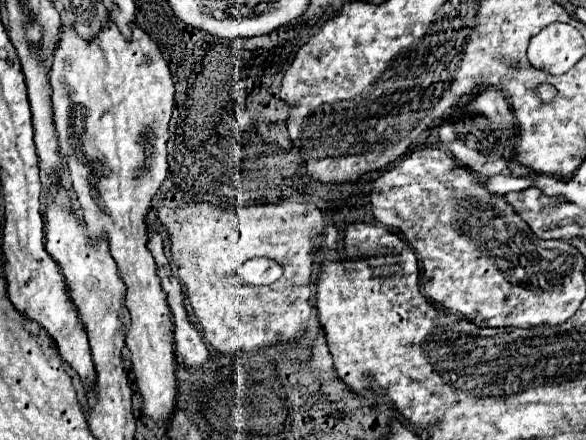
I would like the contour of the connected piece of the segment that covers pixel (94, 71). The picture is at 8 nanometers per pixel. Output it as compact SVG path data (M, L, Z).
M107 21L95 41L83 41L75 37L73 29L61 29L59 49L53 57L51 67L53 87L53 111L59 139L59 153L67 163L73 191L77 195L83 219L87 225L89 239L105 237L109 251L117 263L119 277L125 283L125 307L131 315L131 325L125 335L125 345L131 351L133 373L137 387L143 397L143 415L149 415L157 423L167 423L173 413L175 399L175 355L173 355L173 323L167 307L167 295L161 289L157 277L157 265L147 249L147 225L145 215L149 213L151 199L167 175L167 139L169 139L169 117L173 111L173 81L171 71L161 57L159 47L133 25L131 41L123 41L115 23Z

